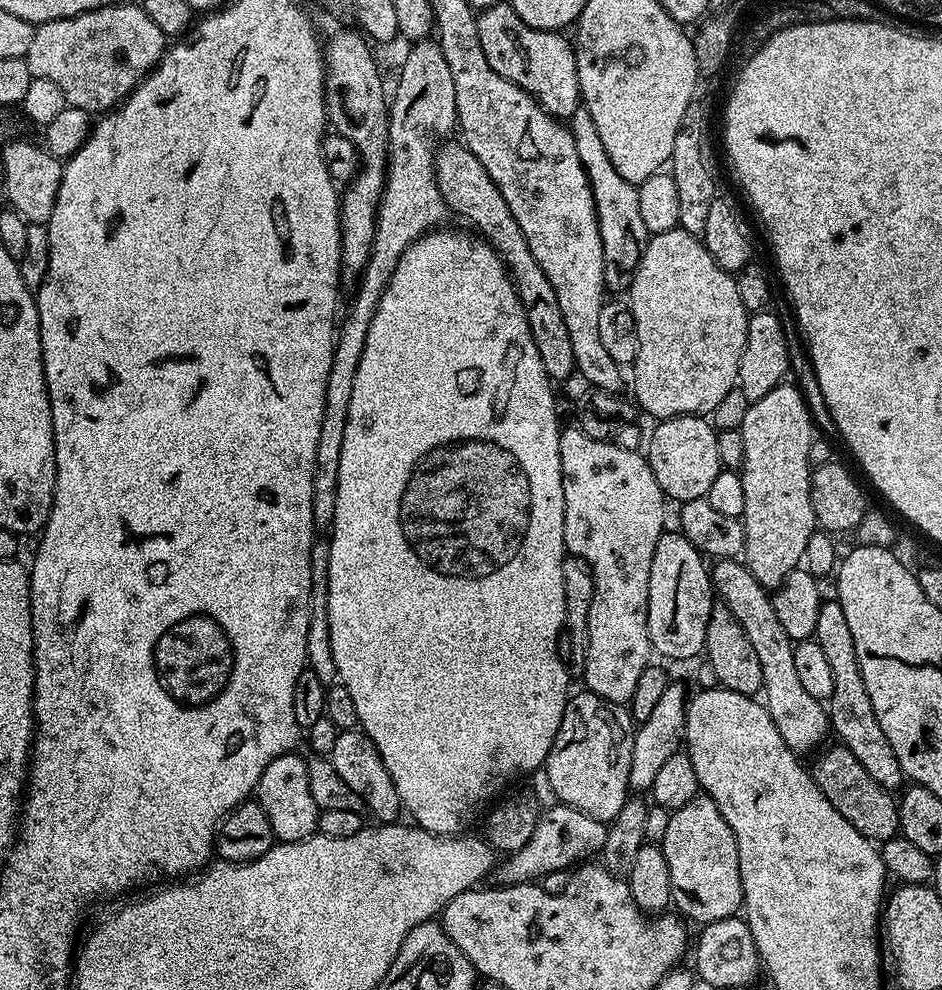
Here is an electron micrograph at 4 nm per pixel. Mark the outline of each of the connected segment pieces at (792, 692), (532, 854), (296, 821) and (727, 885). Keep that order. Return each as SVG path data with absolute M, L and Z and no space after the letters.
M736 558L716 560L711 565L710 575L719 603L725 604L734 618L738 618L742 630L746 630L746 638L750 638L750 646L754 646L754 651L758 653L758 663L762 665L762 703L774 726L778 726L778 734L782 734L790 751L797 754L815 753L825 743L823 740L830 736L828 713L821 701L806 694L798 679L792 653L794 642L786 630L782 630L778 614L774 614L769 589L763 588L754 574L750 574L747 564Z
M556 802L553 805L549 812L547 809L541 815L539 822L534 826L534 834L530 834L530 842L526 842L522 850L505 855L497 863L494 876L500 879L497 881L501 885L536 882L546 874L563 872L587 861L591 857L588 856L591 852L603 853L608 833L608 824L605 821L592 820L568 804Z
M295 751L282 754L262 770L255 795L262 810L270 818L277 841L289 844L317 835L320 826L321 805L316 805L316 796L312 793L312 776L308 773L308 764Z
M697 794L690 802L686 802L686 806L671 813L662 847L666 854L666 866L670 866L672 904L681 917L689 921L697 920L697 925L703 926L722 918L730 918L743 909L744 891L738 862L738 842L734 838L734 830L730 830L726 818L722 818L718 806L710 797Z

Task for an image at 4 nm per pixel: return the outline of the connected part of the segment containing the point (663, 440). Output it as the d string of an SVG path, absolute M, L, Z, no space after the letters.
M703 415L671 416L669 420L659 421L655 426L657 428L650 432L646 440L646 455L650 470L654 470L654 478L658 478L658 486L664 491L665 497L675 502L705 499L714 478L718 478L722 470L718 458L717 429Z

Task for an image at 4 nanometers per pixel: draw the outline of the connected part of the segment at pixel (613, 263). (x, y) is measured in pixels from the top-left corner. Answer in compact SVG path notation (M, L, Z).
M581 106L574 110L574 114L570 117L570 127L574 144L578 146L578 158L588 175L596 207L598 230L602 234L604 286L609 293L624 294L632 285L632 279L638 270L638 262L650 239L646 222L642 222L642 213L638 207L637 185L631 180L622 178L622 174L614 170L614 162L610 162L610 154L606 154L602 138L598 138L598 126L594 126L594 118L588 108Z

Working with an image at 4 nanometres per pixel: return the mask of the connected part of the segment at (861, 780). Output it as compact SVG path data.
M836 742L833 745L833 748L825 747L815 757L817 760L810 764L818 790L822 790L830 806L834 806L834 810L838 810L838 814L842 814L842 818L846 818L846 822L850 822L850 826L854 826L854 830L858 830L868 840L883 842L897 835L900 830L897 797L889 789L878 786L878 782L866 774L858 758L854 758L854 754L850 754L850 750L846 750L843 744Z

